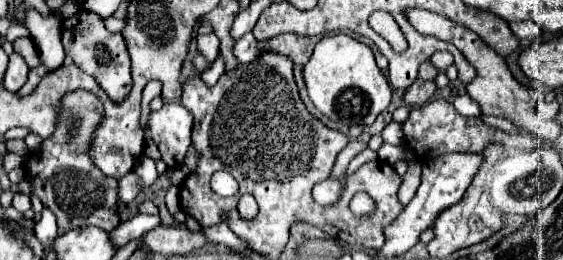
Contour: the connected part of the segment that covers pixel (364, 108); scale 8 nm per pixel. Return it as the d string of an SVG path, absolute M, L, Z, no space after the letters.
M328 34L316 44L310 62L304 66L304 80L314 106L330 120L346 126L374 124L392 98L390 84L386 84L384 74L376 66L372 50L346 34Z

